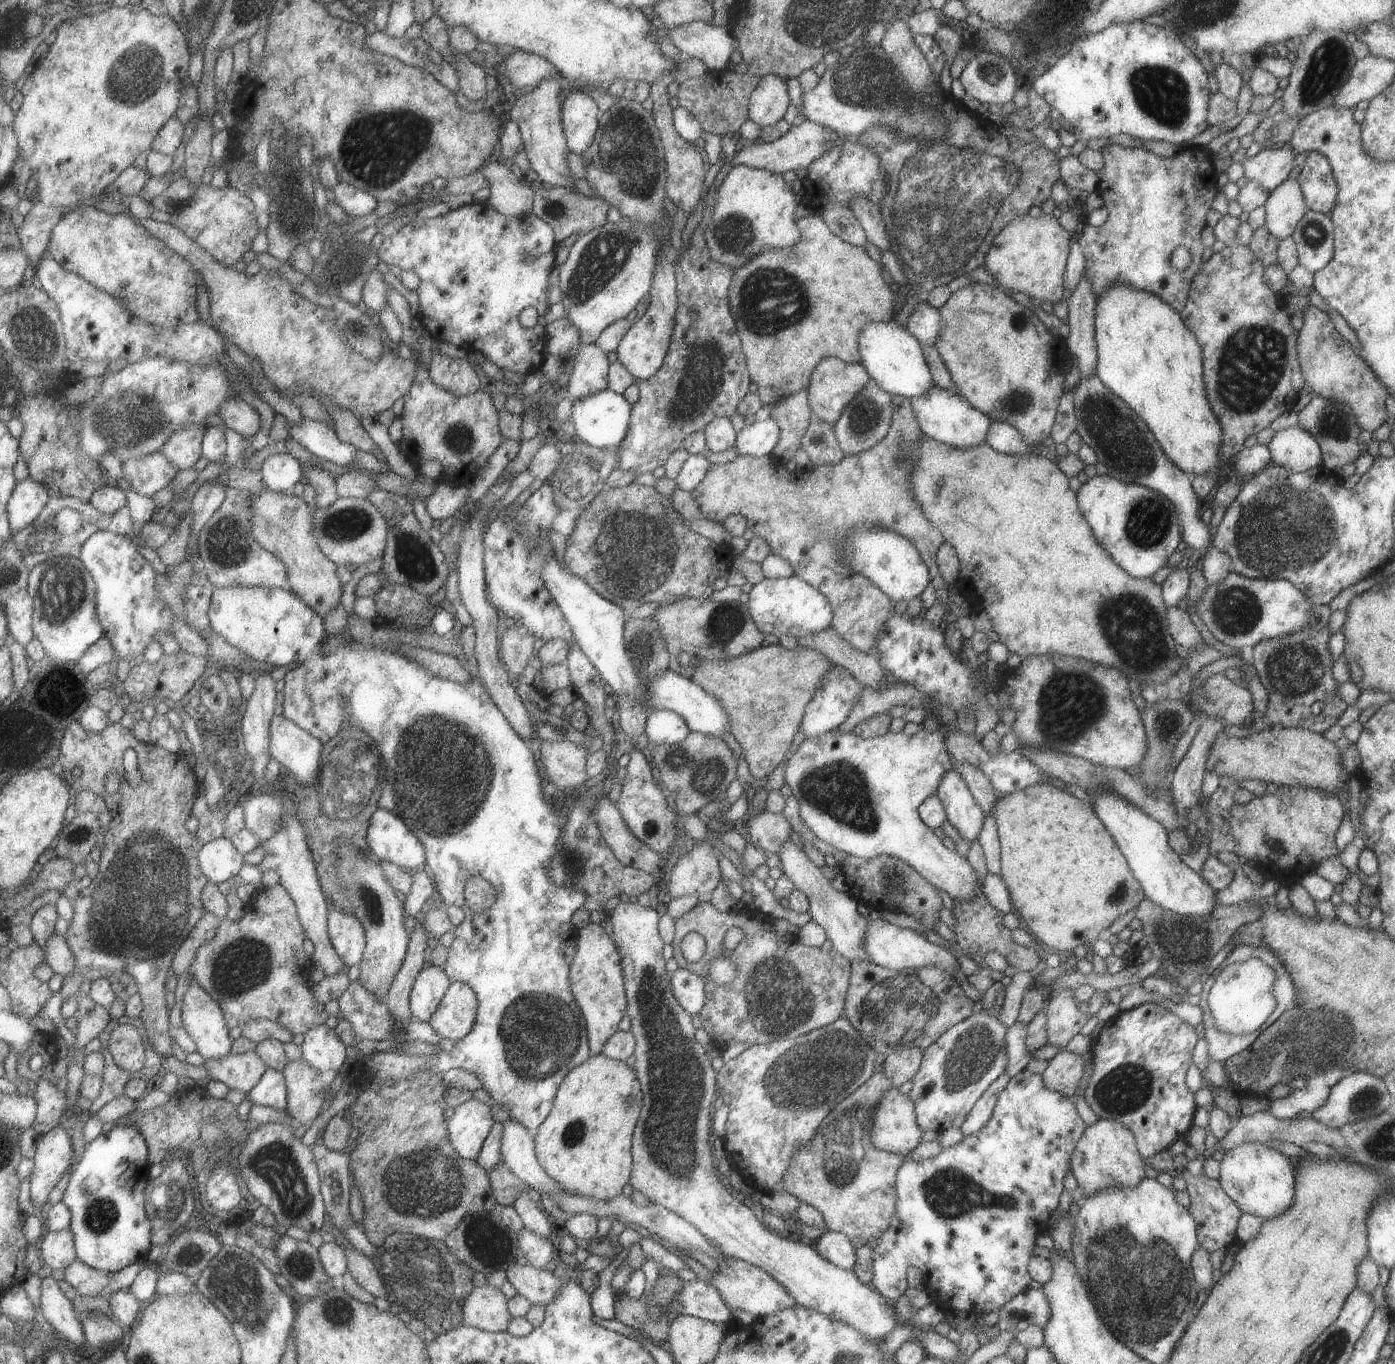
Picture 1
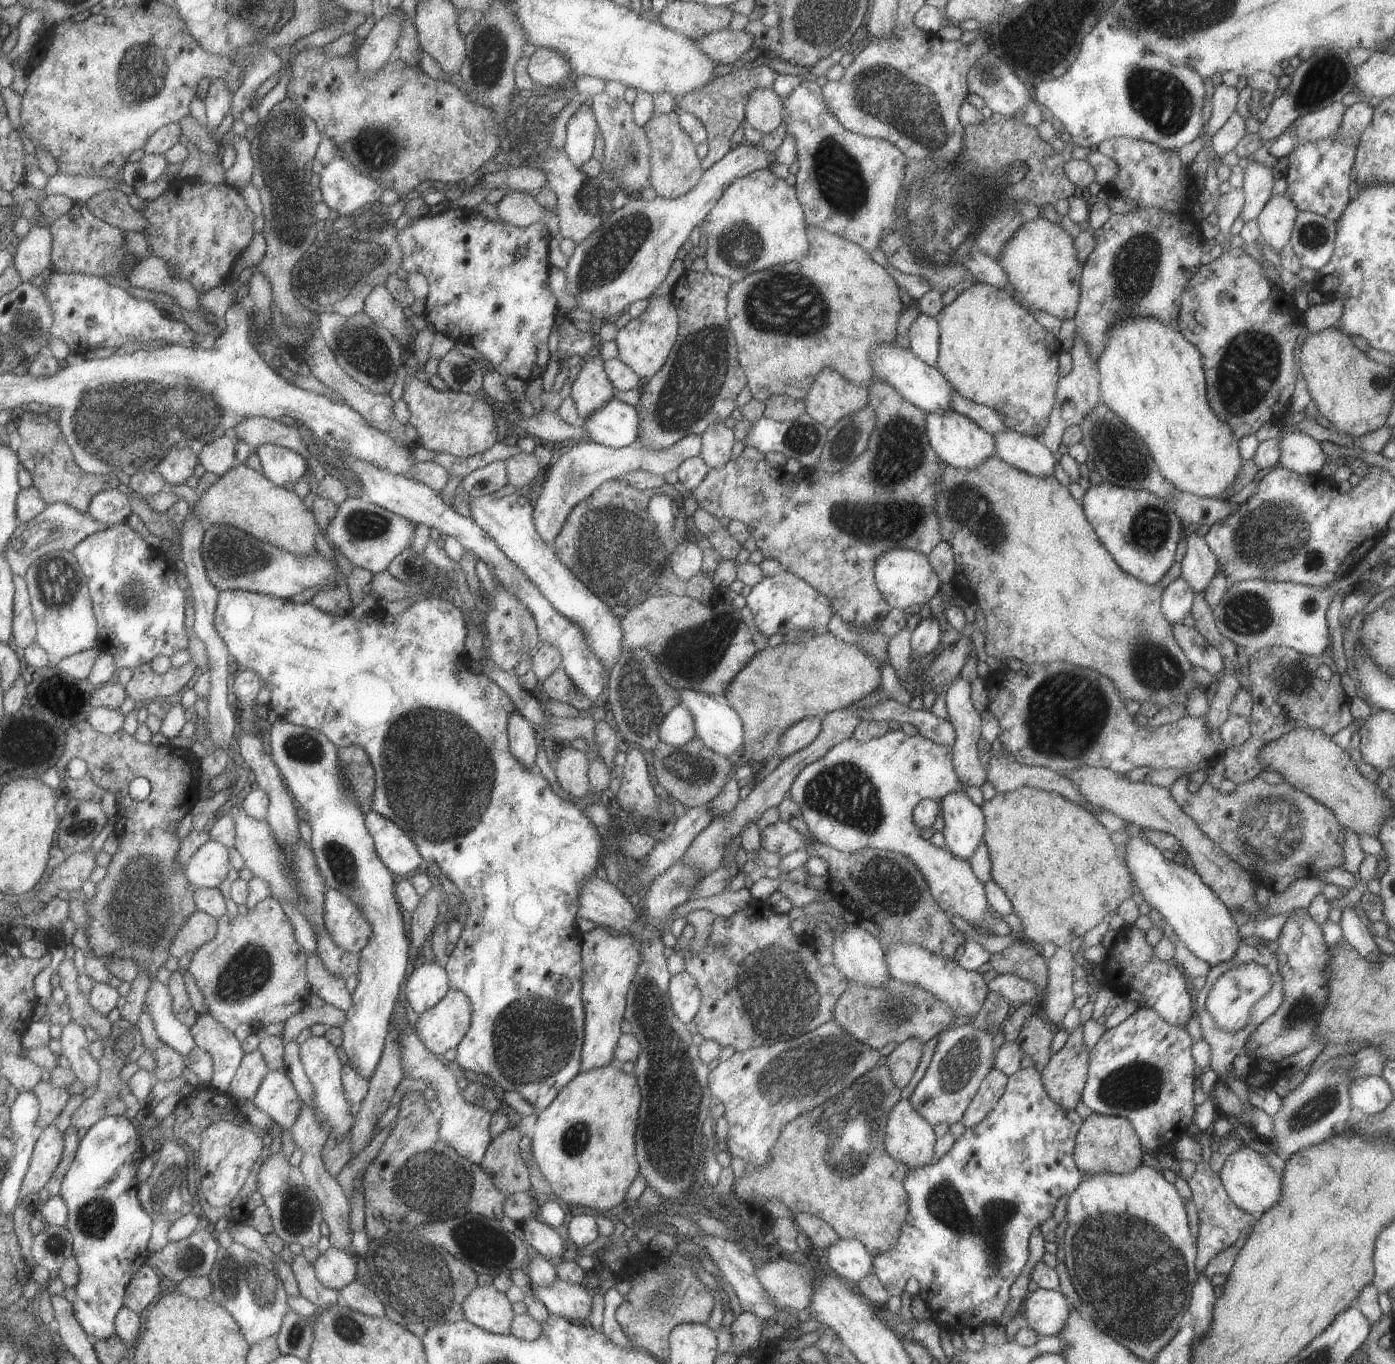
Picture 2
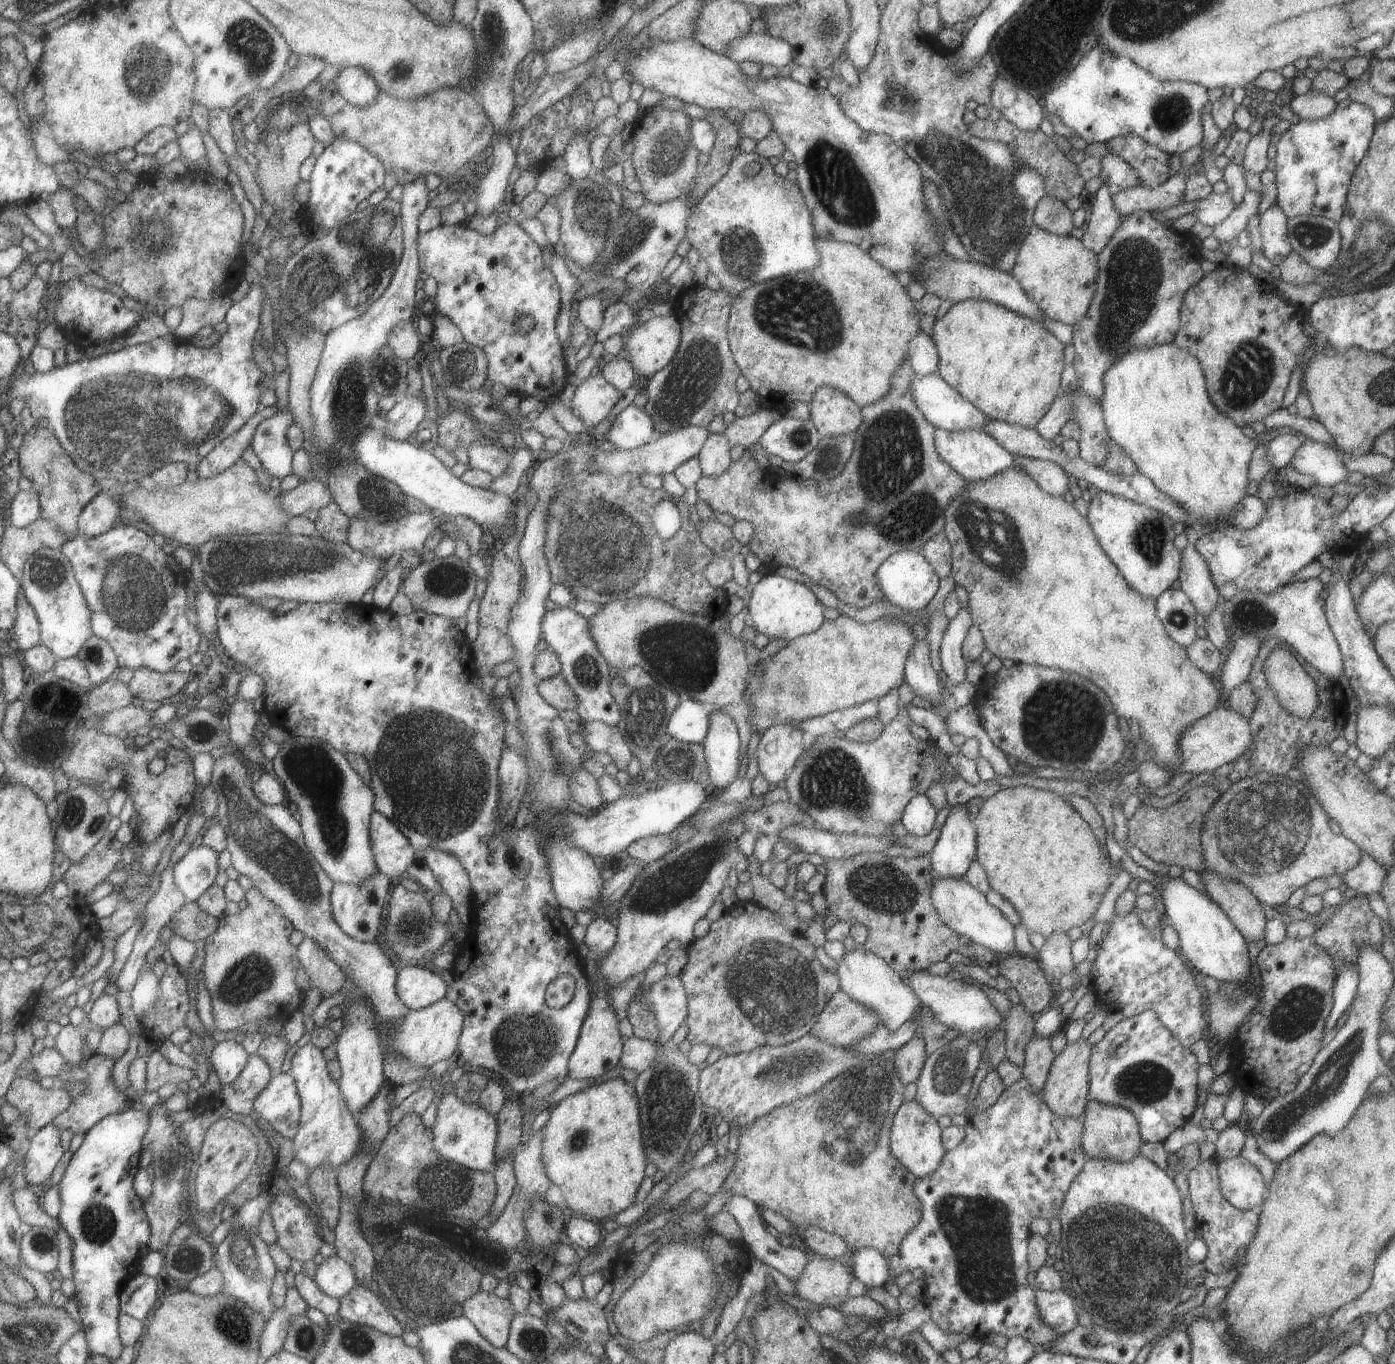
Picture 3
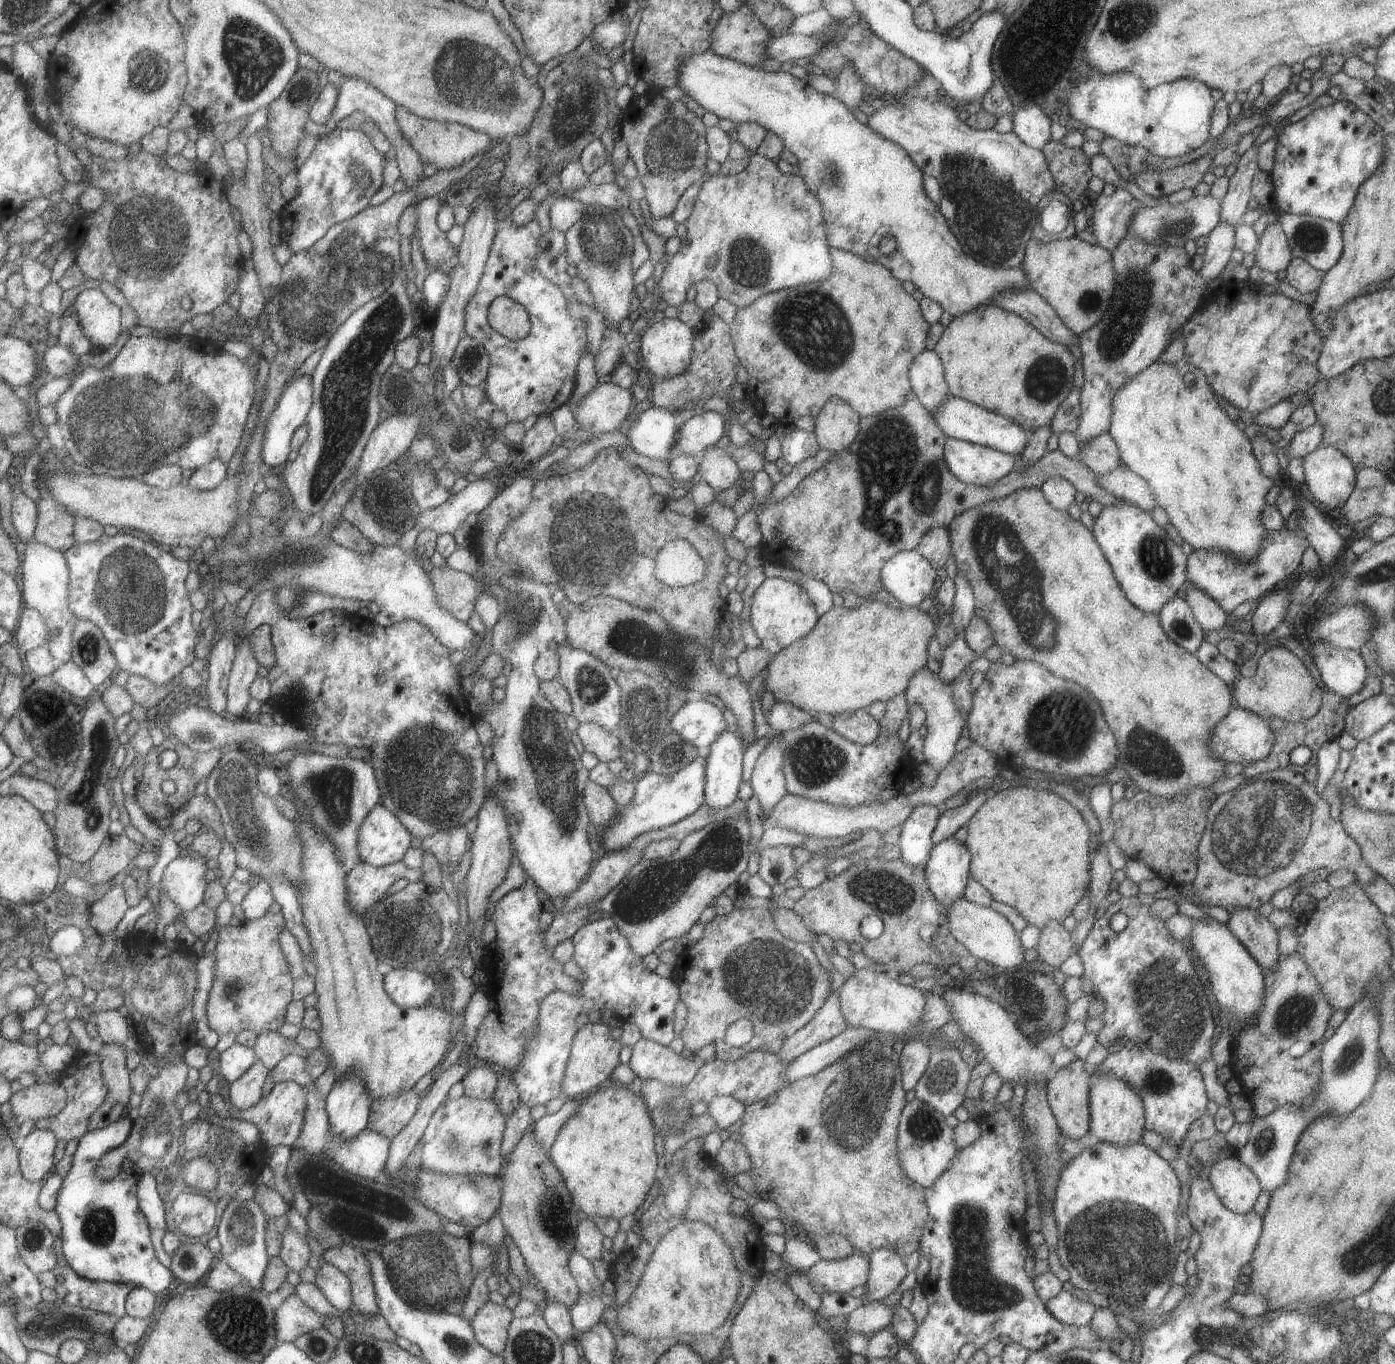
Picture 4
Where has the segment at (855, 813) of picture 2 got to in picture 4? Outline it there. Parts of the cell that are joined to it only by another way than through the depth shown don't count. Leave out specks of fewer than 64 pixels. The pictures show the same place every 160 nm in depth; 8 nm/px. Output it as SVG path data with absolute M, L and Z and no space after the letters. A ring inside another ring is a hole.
M811 721L801 728L782 731L780 737L784 746L782 771L786 782L786 792L834 807L857 807L860 804L887 802L890 798L902 793L911 770L917 768L921 759L916 756L916 760L911 761L911 756L904 747L905 742L901 743L895 731L888 735L879 733L873 742L861 746L843 738L833 729L828 729L817 721ZM964 895L954 900L946 908L946 919L953 938L960 942L975 959L987 963L992 971L1013 971L1024 963L1024 948L1018 933L1009 921L990 906L981 906L968 901Z

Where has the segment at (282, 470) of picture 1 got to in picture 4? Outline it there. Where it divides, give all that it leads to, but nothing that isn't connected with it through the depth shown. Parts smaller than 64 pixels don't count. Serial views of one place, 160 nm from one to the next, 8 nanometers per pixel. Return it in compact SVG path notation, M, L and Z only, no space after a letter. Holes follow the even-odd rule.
M309 374L284 388L281 400L266 424L262 453L267 467L281 466L289 458L290 439L305 422L312 398L313 384Z

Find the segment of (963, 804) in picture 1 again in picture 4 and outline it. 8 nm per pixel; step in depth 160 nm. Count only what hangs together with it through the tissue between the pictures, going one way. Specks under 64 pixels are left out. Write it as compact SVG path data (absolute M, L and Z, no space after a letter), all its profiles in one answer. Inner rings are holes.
M953 837L933 845L924 866L924 877L932 895L944 906L964 894L970 876L970 852Z

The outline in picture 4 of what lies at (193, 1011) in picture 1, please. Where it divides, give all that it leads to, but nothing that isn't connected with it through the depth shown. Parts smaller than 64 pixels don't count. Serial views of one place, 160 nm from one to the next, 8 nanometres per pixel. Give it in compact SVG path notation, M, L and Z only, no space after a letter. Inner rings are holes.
M235 1042L219 1054L221 1076L230 1083L241 1078L258 1061L255 1049Z

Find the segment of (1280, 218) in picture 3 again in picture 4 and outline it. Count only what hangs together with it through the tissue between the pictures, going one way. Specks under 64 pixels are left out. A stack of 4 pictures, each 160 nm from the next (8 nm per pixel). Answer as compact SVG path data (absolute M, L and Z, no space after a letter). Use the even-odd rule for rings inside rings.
M1270 223L1262 232L1254 253L1254 264L1261 270L1275 274L1285 267L1292 259L1292 254L1280 224Z

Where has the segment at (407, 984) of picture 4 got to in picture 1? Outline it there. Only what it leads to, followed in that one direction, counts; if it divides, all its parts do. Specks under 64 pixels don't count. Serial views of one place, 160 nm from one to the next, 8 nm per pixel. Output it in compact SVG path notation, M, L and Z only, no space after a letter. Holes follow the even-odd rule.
M431 965L421 969L408 997L411 1015L416 1020L428 1023L449 984L449 979L441 968Z

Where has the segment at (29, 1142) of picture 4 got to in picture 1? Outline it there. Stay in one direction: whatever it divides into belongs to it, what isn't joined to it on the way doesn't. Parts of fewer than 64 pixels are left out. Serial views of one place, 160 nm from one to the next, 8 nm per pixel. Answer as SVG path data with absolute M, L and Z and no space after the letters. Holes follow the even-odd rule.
M58 1125L37 1139L35 1170L30 1179L30 1198L40 1214L49 1207L49 1196L73 1163L75 1148L70 1132Z

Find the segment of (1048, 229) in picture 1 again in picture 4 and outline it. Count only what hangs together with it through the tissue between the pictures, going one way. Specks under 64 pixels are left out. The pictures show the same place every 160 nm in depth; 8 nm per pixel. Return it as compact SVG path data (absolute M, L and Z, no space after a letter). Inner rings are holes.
M1075 235L1046 243L1039 242L1031 236L1025 245L1021 266L1028 286L1044 298L1044 301L1053 308L1055 314L1061 319L1063 326L1074 335L1081 334L1093 326L1099 320L1100 314L1108 308L1108 300L1114 287L1114 270L1110 252L1097 244L1089 244L1078 239Z

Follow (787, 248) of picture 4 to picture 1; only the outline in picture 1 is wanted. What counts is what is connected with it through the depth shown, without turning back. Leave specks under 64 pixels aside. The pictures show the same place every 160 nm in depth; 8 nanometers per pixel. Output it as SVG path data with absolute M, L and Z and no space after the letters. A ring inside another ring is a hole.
M743 164L733 166L717 191L712 192L711 200L713 215L705 226L703 237L709 258L717 264L739 268L765 248L791 248L801 238L801 232L795 226L795 196L780 173L747 168Z

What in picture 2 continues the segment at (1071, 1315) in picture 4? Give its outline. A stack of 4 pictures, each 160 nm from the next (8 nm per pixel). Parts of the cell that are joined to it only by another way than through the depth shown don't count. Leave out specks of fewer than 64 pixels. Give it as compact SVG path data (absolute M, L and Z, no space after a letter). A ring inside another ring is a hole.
M1039 1288L1025 1295L1024 1306L1023 1314L1019 1317L1017 1315L1017 1318L1020 1321L1025 1321L1025 1325L1032 1328L1040 1336L1057 1334L1063 1322L1065 1322L1071 1307L1063 1293L1051 1289Z

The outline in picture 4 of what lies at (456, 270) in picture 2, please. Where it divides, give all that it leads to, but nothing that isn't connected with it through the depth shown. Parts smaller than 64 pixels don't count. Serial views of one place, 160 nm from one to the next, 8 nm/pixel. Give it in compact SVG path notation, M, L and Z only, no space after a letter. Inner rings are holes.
M436 195L421 199L416 206L417 220L414 234L412 235L420 245L423 260L428 269L447 273L458 261L458 250L447 241L445 233L435 224L436 213L439 205ZM509 215L505 218L499 216L483 274L477 283L475 292L465 303L464 308L463 336L479 341L487 351L490 360L484 384L486 398L494 404L495 408L502 410L509 421L523 422L530 414L535 414L537 417L543 416L550 414L552 410L561 405L567 404L574 389L576 360L579 355L591 352L585 337L586 320L574 319L571 316L571 310L568 314L567 293L564 293L556 284L547 280L541 272L533 268L531 256L536 252L539 233L539 224L535 218L523 226L517 226L512 223ZM529 264L532 270L525 272L525 268ZM497 297L510 298L526 310L530 320L530 331L525 338L512 341L501 336L489 326L488 306Z

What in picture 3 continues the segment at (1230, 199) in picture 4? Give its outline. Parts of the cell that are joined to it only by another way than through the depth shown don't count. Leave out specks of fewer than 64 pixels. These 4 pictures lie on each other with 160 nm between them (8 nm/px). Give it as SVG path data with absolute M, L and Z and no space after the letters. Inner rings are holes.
M1267 115L1261 123L1261 129L1254 136L1251 135L1249 142L1244 150L1242 160L1243 174L1245 171L1260 173L1267 168L1267 148L1274 143L1274 137L1271 132L1279 120L1275 115Z

